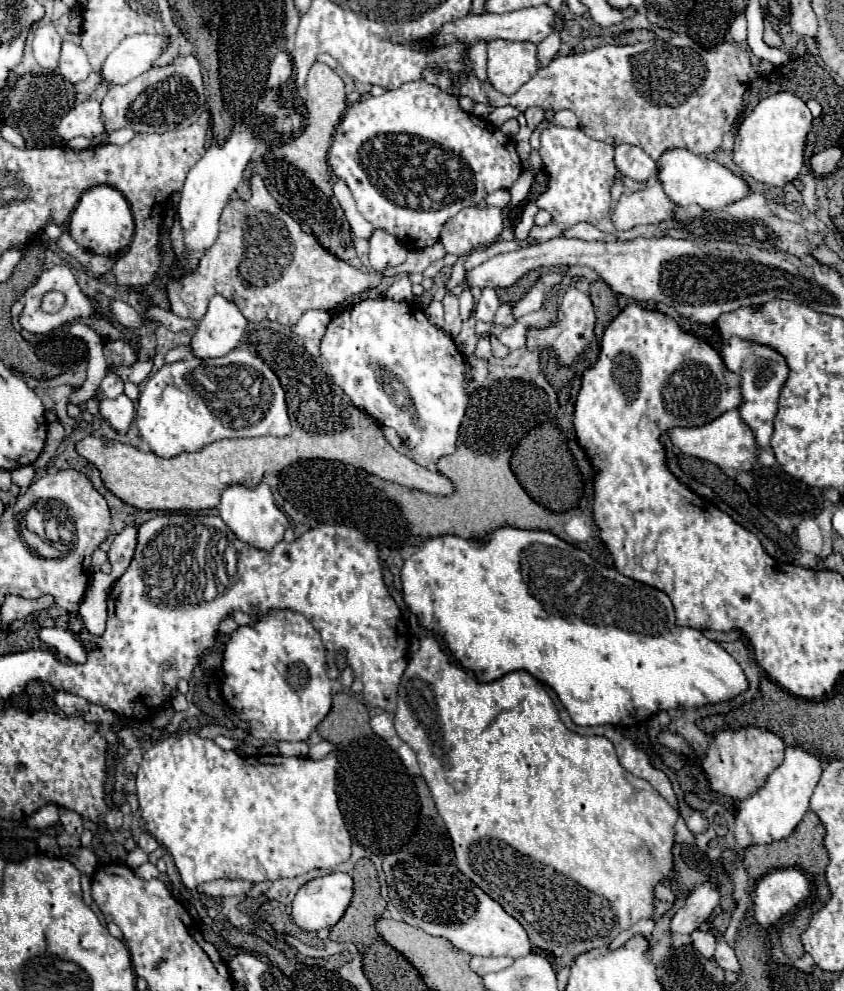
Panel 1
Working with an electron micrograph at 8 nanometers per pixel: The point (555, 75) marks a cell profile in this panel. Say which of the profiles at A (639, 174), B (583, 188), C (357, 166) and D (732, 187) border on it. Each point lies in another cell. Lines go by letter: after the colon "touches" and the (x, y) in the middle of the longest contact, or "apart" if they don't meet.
A: touches (640, 148)
B: touches (595, 138)
C: touches (439, 88)
D: touches (687, 149)

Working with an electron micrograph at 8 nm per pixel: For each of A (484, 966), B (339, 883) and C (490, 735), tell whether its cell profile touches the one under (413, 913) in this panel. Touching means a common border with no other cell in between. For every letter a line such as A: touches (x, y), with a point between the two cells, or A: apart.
A: touches (494, 955)
B: apart
C: touches (496, 902)

